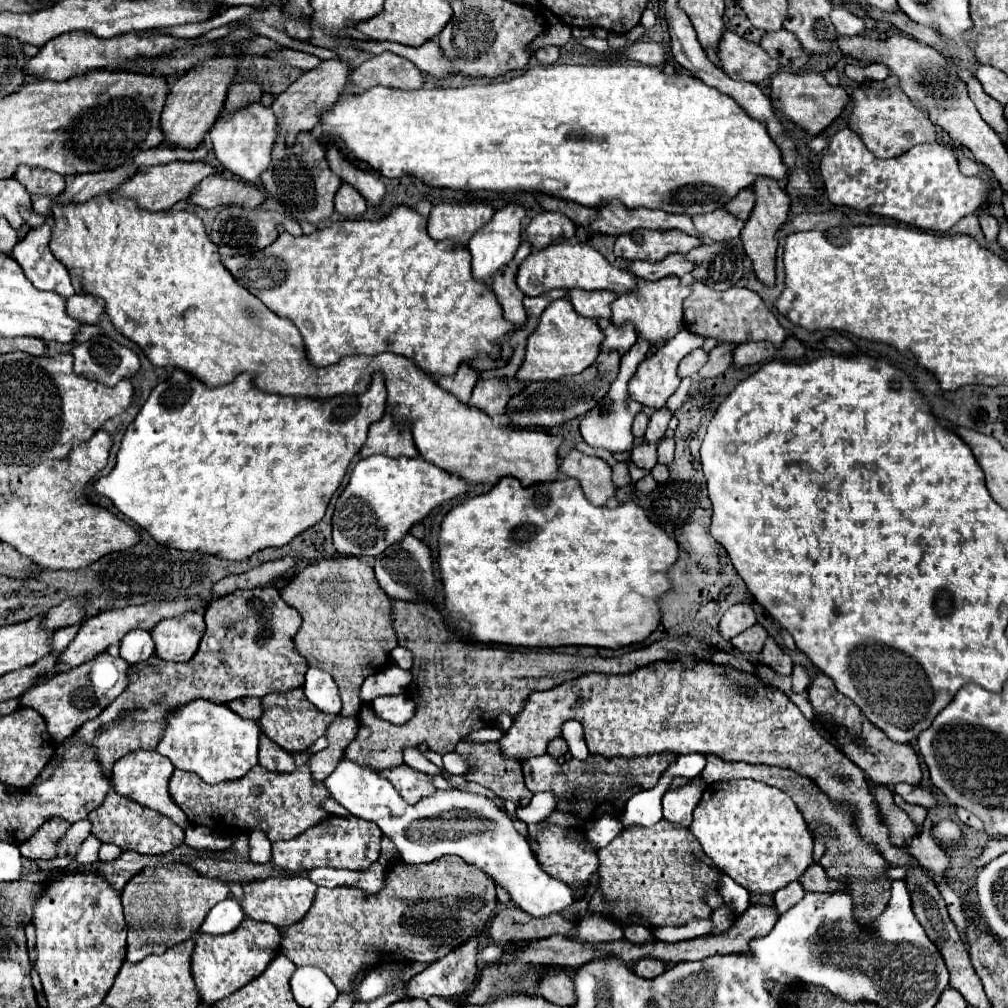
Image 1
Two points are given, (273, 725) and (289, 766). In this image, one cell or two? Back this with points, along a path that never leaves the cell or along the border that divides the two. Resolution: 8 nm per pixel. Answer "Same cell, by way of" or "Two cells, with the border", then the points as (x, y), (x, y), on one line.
Two cells, with the border (263, 734), (266, 735), (268, 739), (271, 739), (274, 743), (276, 743), (276, 745), (282, 747), (284, 751), (289, 751), (292, 754)

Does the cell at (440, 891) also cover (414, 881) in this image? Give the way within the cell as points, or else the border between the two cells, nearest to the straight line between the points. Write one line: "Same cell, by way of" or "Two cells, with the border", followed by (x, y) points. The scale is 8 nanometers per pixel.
Same cell, by way of (430, 891)

